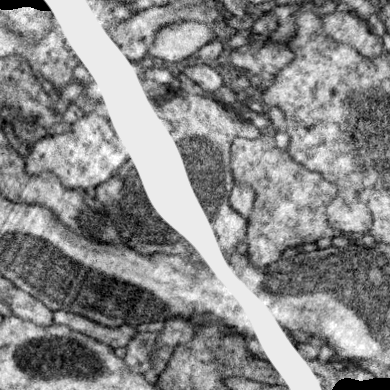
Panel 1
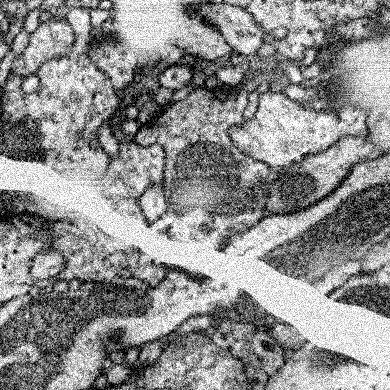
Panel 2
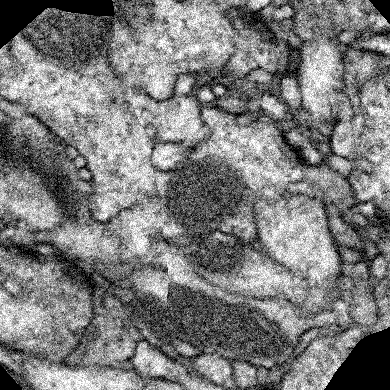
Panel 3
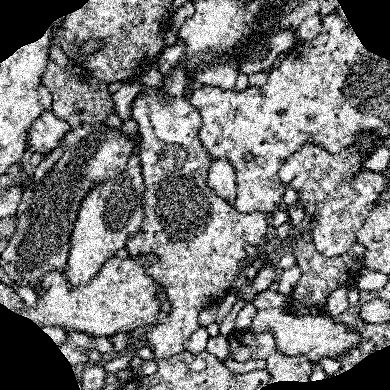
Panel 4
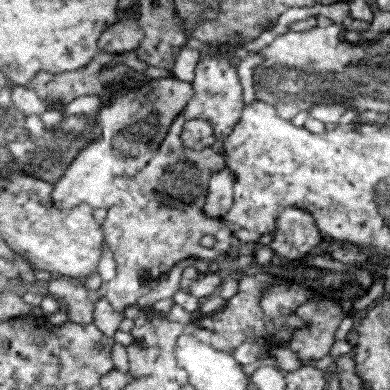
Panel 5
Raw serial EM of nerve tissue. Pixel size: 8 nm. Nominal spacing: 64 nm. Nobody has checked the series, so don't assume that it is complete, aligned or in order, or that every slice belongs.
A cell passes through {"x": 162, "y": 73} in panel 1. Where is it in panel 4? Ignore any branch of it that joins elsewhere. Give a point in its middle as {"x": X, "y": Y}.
{"x": 206, "y": 315}

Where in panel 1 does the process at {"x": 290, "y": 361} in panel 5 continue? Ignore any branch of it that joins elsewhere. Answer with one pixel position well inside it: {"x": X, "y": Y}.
{"x": 347, "y": 118}

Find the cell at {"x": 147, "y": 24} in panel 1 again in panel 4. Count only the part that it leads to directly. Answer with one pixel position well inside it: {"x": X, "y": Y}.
{"x": 216, "y": 346}

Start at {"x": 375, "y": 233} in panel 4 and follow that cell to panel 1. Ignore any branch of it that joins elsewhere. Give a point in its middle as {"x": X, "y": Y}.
{"x": 342, "y": 26}

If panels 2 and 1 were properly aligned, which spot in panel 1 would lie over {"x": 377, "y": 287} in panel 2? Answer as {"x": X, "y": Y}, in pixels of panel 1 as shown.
{"x": 40, "y": 341}

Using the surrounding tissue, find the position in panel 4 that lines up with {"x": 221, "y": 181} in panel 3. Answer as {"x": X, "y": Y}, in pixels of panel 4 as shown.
{"x": 192, "y": 225}

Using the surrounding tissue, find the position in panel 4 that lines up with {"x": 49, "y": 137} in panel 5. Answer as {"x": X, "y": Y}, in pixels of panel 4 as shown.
{"x": 34, "y": 225}

